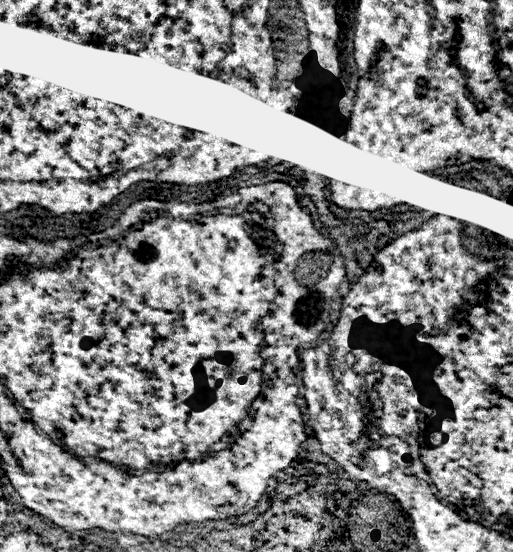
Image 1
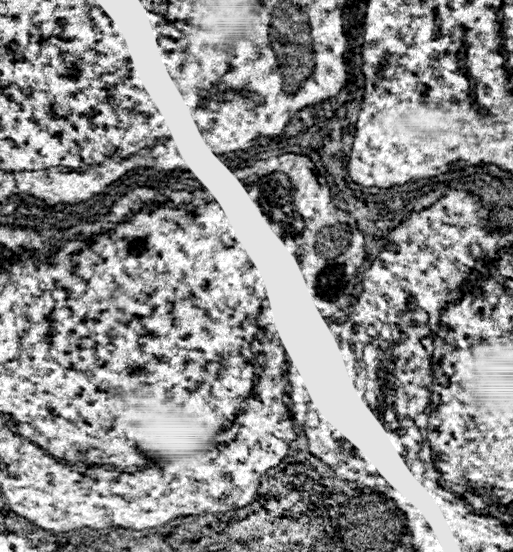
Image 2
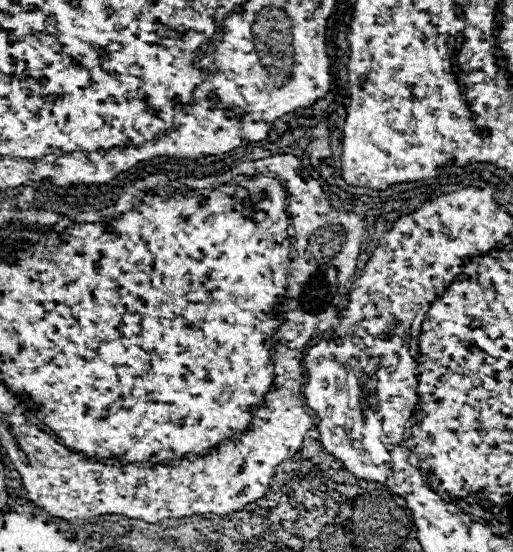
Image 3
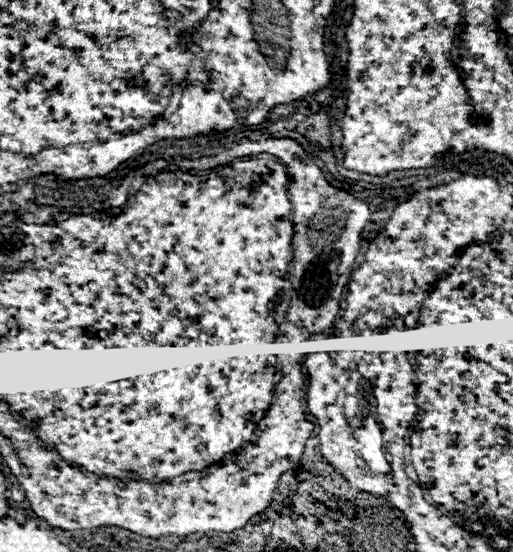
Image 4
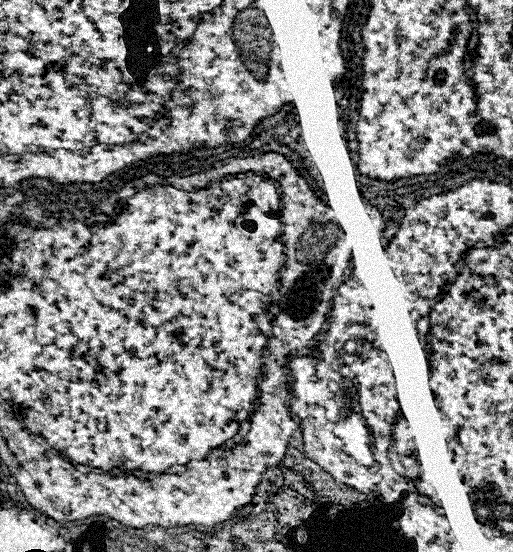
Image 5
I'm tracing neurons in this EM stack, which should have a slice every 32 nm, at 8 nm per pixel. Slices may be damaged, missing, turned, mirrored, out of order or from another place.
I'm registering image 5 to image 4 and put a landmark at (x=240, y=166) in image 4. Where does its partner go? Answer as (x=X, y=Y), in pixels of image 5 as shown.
(x=230, y=187)

